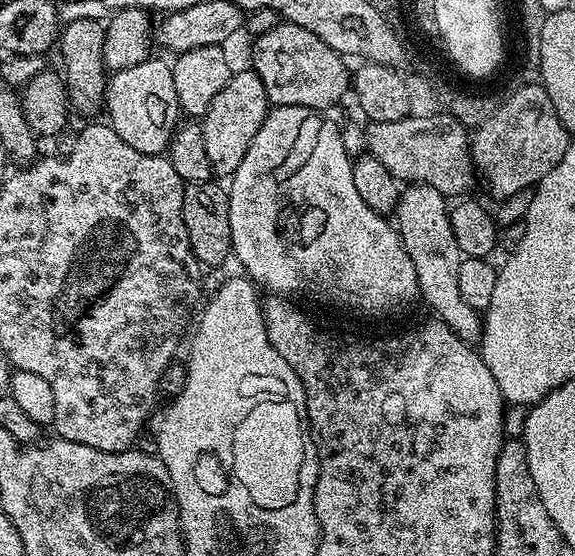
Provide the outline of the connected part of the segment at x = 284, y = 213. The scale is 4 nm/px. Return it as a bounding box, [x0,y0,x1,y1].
[228,106,419,317]

